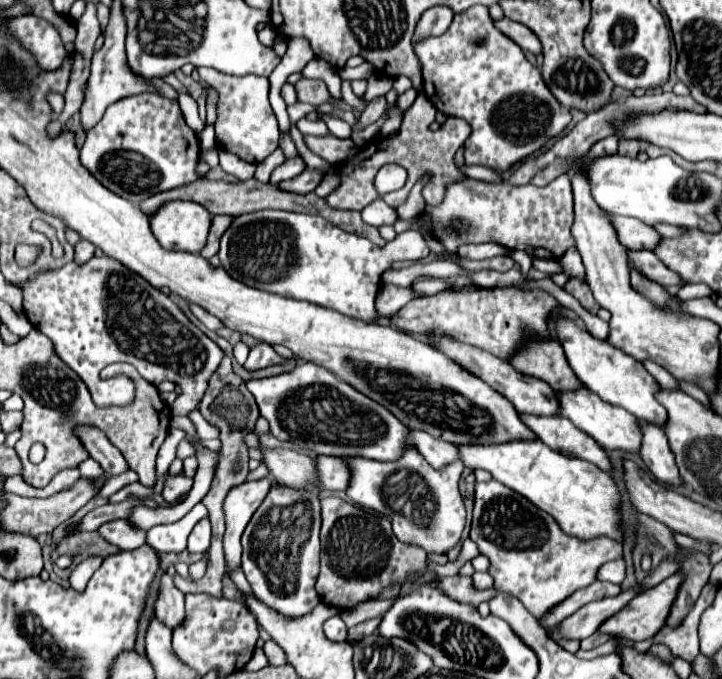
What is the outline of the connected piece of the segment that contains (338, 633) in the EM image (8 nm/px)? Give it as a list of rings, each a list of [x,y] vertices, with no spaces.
[[[332,617],[330,621],[326,621],[324,633],[326,633],[326,637],[330,641],[338,641],[338,643],[348,641],[348,629],[346,629],[346,625],[344,625],[344,621],[340,617]]]

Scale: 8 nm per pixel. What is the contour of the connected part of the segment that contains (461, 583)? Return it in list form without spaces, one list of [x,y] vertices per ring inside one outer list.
[[[454,575],[454,577],[444,577],[444,583],[440,583],[442,589],[446,589],[446,593],[450,593],[450,597],[454,597],[456,601],[470,601],[470,605],[478,607],[482,601],[490,601],[496,591],[494,589],[484,589],[478,591],[472,583],[472,577],[466,575]]]

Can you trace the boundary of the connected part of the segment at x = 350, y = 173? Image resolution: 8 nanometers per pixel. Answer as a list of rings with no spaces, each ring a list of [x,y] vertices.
[[[418,95],[414,105],[404,113],[404,121],[402,121],[402,127],[398,133],[394,133],[390,137],[374,139],[372,143],[362,147],[354,159],[350,159],[346,165],[342,165],[342,183],[330,197],[326,197],[326,201],[334,209],[362,211],[368,203],[372,203],[374,199],[380,199],[380,195],[374,187],[374,177],[376,177],[378,169],[386,163],[398,163],[408,171],[408,181],[402,189],[382,195],[382,199],[390,207],[396,209],[406,201],[414,183],[420,181],[424,175],[430,175],[430,181],[424,185],[422,195],[428,205],[438,205],[438,201],[442,201],[442,193],[444,193],[446,185],[450,181],[462,181],[462,177],[464,177],[458,171],[453,157],[457,150],[464,145],[472,130],[464,119],[448,117],[446,123],[438,131],[430,131],[430,123],[435,121],[436,111],[436,107],[430,103],[430,99],[426,95]]]

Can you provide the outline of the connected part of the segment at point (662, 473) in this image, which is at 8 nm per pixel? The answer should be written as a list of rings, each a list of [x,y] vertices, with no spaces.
[[[642,425],[640,457],[658,481],[670,485],[682,483],[678,477],[678,467],[674,465],[674,453],[670,453],[666,435],[658,425]]]

